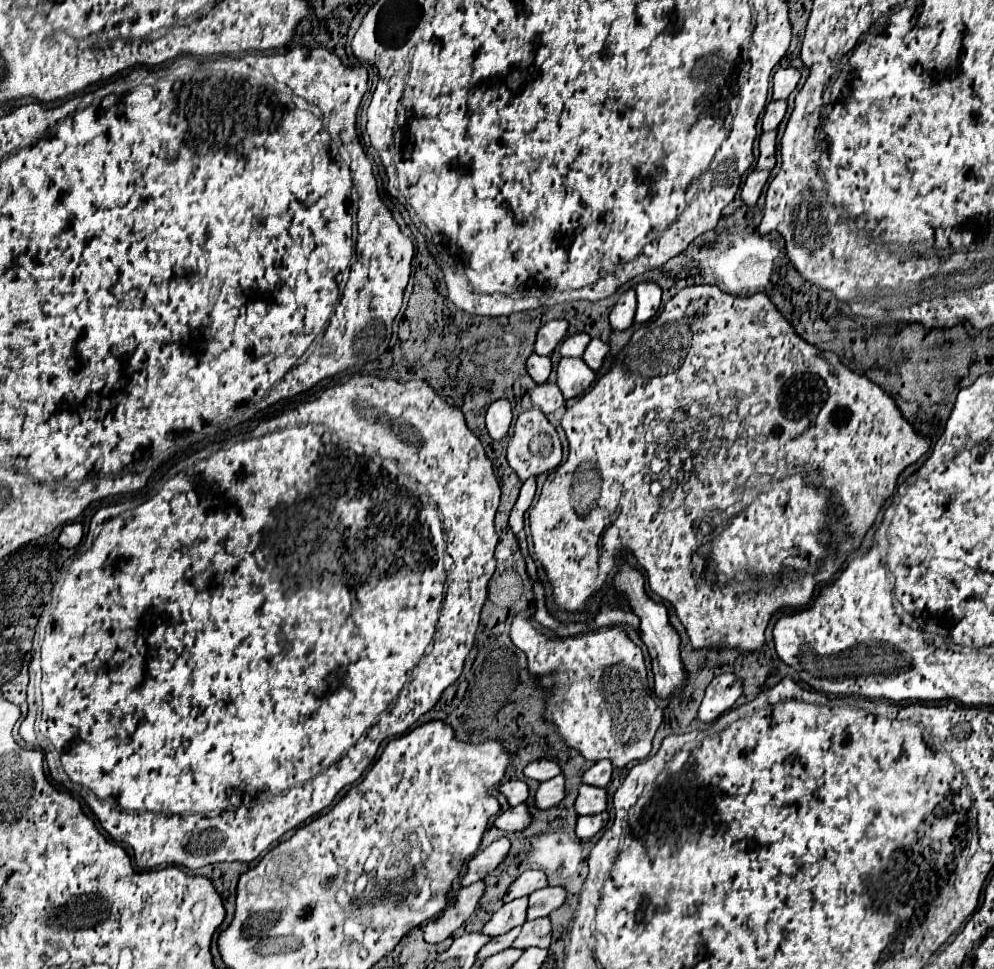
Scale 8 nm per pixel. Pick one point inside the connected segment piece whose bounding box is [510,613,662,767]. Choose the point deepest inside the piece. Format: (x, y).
(602, 707)

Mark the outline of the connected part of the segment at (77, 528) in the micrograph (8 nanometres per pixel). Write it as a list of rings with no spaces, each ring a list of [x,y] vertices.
[[[68,523],[64,529],[62,529],[62,533],[60,533],[60,537],[58,537],[58,543],[62,545],[63,548],[75,548],[82,541],[82,523]]]

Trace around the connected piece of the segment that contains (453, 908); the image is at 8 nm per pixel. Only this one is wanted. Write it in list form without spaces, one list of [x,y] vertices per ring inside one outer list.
[[[476,881],[468,887],[462,887],[456,893],[456,899],[448,905],[448,909],[444,909],[444,913],[434,917],[424,927],[424,939],[428,943],[442,943],[446,937],[450,937],[476,911],[478,901],[482,899],[484,891],[486,891],[484,881]]]

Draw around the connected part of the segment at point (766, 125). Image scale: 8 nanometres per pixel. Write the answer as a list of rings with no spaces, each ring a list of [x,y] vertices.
[[[770,101],[762,117],[762,131],[774,131],[786,115],[786,101]]]

